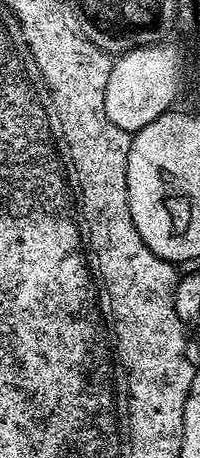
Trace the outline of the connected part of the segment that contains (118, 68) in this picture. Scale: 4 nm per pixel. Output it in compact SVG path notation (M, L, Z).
M160 40L150 46L135 46L112 61L109 84L105 84L105 116L117 128L134 132L151 124L172 109L183 90L183 54L172 40Z

